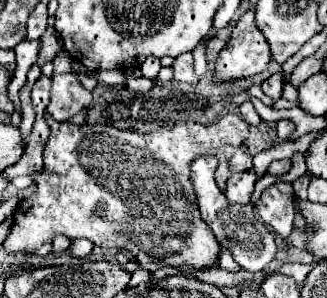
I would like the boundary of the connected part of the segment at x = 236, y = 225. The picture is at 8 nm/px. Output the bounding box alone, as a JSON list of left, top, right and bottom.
[190,157,276,273]

